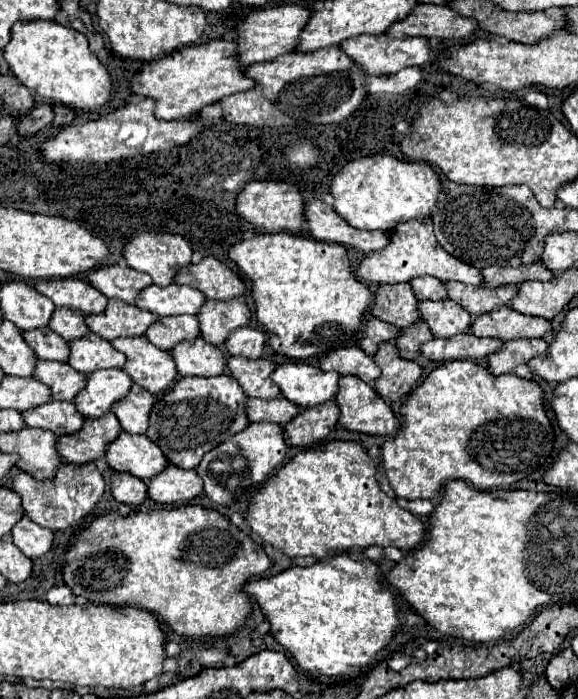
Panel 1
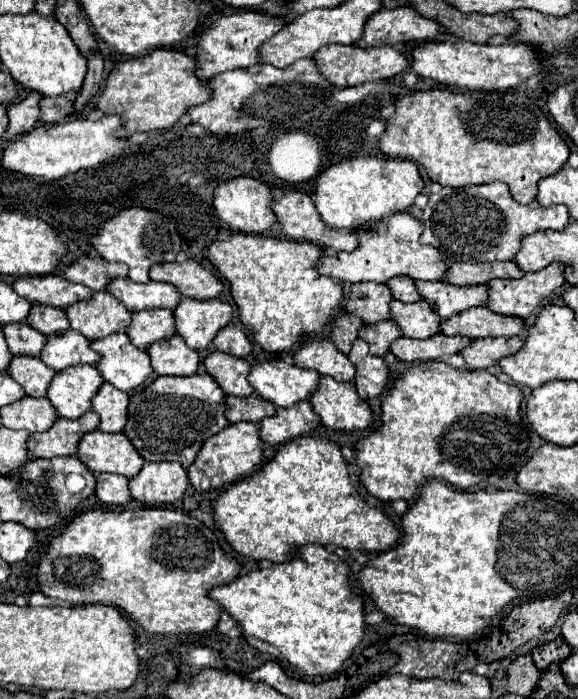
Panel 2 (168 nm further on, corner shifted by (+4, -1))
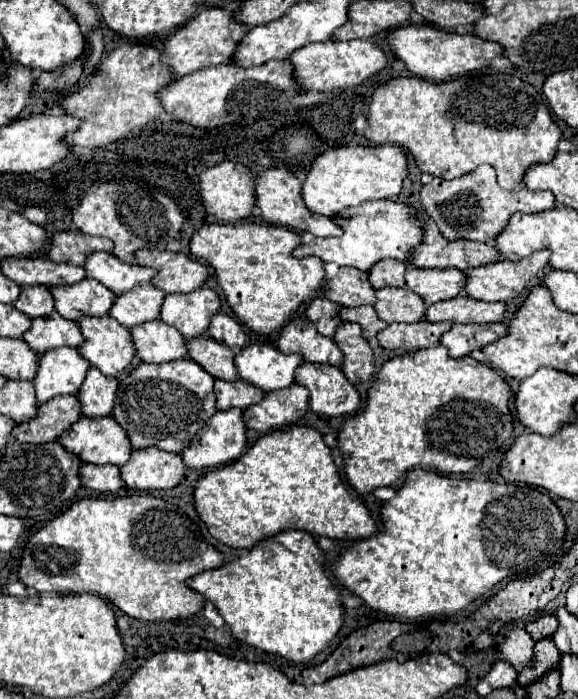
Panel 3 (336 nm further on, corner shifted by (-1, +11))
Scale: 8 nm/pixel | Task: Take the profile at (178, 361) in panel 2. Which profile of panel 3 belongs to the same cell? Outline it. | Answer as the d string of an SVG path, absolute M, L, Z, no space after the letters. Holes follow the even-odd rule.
M162 320L140 324L130 332L142 362L170 362L188 356L186 338Z

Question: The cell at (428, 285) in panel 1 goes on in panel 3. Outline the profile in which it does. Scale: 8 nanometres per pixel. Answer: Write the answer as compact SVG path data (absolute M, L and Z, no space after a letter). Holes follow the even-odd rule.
M380 260L372 270L370 270L370 280L374 288L384 288L384 286L404 286L404 274L406 274L406 264L400 260Z

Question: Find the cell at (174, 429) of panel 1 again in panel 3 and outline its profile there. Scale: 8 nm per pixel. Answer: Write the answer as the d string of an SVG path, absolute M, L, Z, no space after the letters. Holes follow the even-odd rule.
M190 358L162 364L140 364L134 372L120 380L112 412L114 420L128 432L134 448L156 446L176 454L182 454L192 436L204 428L206 420L214 414L214 376Z

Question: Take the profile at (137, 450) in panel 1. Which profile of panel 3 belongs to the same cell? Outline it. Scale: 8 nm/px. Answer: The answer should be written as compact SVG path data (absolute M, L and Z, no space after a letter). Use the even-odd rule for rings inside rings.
M82 416L78 422L72 424L70 432L66 430L60 436L60 444L64 444L66 450L78 454L82 462L90 462L90 464L118 464L118 466L124 466L130 460L132 450L134 450L132 444L130 444L130 438L126 436L126 430L120 428L112 416L98 418L98 420Z

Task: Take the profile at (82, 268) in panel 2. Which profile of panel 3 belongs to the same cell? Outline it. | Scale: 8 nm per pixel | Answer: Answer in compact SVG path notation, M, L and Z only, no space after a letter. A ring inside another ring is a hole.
M68 230L68 232L58 232L52 238L48 256L54 262L64 262L64 260L84 260L86 262L86 258L94 252L112 254L112 248L114 244L106 238L88 236L88 234L82 234L80 230Z

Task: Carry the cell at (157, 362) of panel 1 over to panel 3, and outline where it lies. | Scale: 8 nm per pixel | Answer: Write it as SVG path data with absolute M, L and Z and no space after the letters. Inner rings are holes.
M86 316L78 322L78 326L86 338L78 352L94 368L106 372L106 376L122 374L136 358L136 346L132 342L130 330L118 324L118 320L110 316L104 318Z

